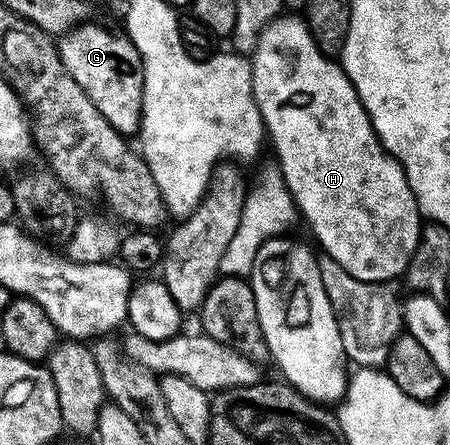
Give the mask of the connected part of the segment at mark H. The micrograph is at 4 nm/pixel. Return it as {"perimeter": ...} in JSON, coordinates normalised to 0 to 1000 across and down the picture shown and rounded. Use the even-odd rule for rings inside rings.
{"perimeter":[[[636,36],[613,38],[596,54],[591,67],[576,81],[573,103],[560,119],[558,133],[564,220],[578,249],[578,263],[587,270],[600,333],[604,324],[607,337],[613,339],[611,366],[620,371],[631,413],[658,458],[658,474],[664,476],[673,499],[678,494],[684,501],[684,512],[702,528],[704,544],[720,555],[716,560],[718,573],[742,580],[742,589],[751,589],[751,598],[760,598],[760,607],[787,616],[787,625],[796,625],[804,634],[831,634],[833,638],[871,634],[878,620],[882,627],[896,622],[898,613],[904,611],[907,591],[916,587],[916,575],[922,571],[933,542],[938,488],[924,438],[920,427],[911,427],[911,409],[902,400],[889,366],[856,337],[849,319],[838,310],[831,283],[822,274],[796,211],[787,202],[778,175],[764,164],[762,153],[744,133],[729,128],[713,115],[693,81],[693,72],[687,70],[682,52],[669,38],[662,43],[653,36]]]}

